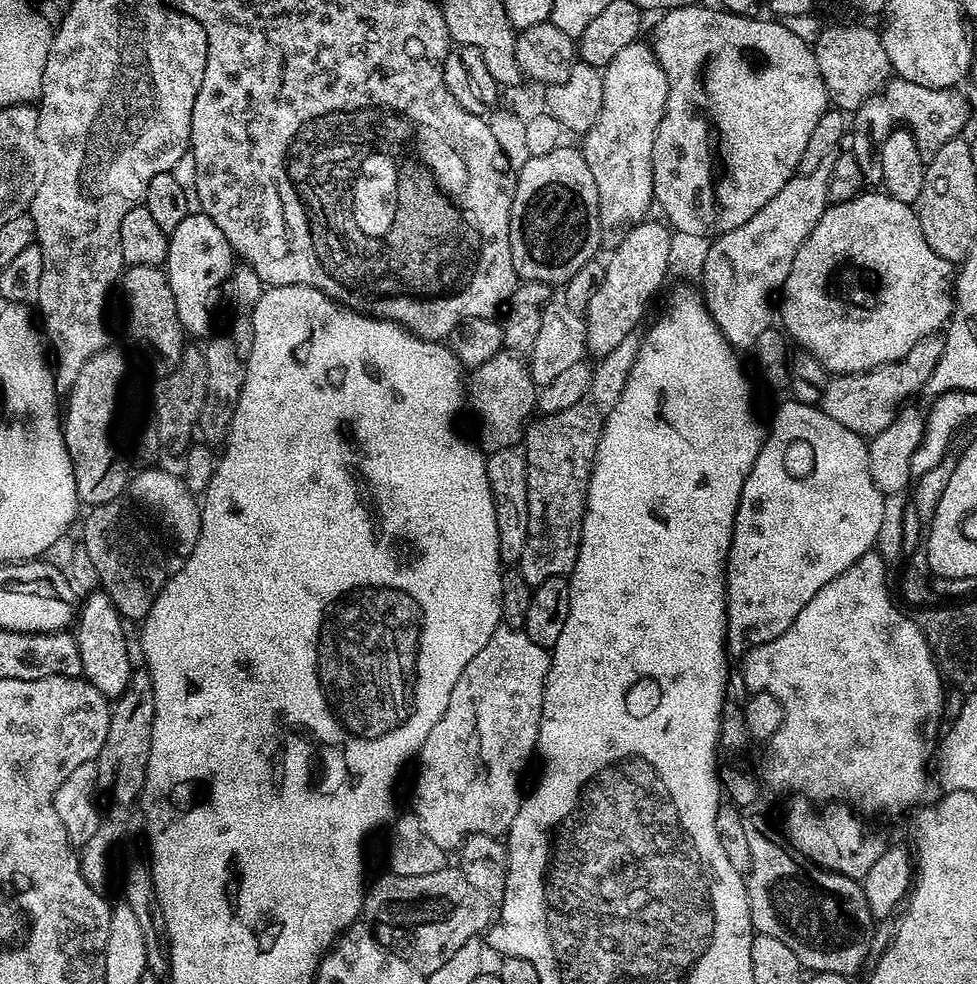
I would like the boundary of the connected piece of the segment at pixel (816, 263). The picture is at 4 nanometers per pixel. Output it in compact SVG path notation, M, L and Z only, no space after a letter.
M865 190L853 200L847 200L841 204L829 204L824 209L822 218L818 218L814 230L808 235L806 242L802 242L802 246L794 258L794 266L782 289L784 301L781 304L779 301L778 304L778 320L787 339L795 347L797 344L798 347L805 348L805 350L800 350L815 360L825 372L829 374L871 372L878 366L892 364L894 361L902 359L906 354L910 354L910 350L919 340L923 340L925 336L939 333L947 325L954 307L954 292L950 287L954 272L953 269L951 272L948 268L951 268L949 261L943 260L941 256L934 254L934 250L930 250L930 242L926 242L926 234L922 234L920 219L917 218L913 205L898 202L883 190Z

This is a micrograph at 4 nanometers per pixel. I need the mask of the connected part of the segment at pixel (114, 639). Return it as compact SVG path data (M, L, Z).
M95 590L83 600L78 608L78 624L80 626L74 630L76 641L78 642L78 650L82 658L82 676L89 684L92 684L103 696L109 698L119 698L124 692L128 691L128 683L134 671L132 665L132 656L128 653L128 640L124 637L125 621L122 619L120 611L114 606L114 602L108 597L107 592L103 590Z

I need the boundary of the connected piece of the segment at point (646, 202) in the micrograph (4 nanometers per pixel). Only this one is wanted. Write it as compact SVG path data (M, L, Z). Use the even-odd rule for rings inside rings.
M637 42L626 46L626 50L614 54L602 72L602 110L594 126L583 133L582 151L590 174L594 174L594 186L598 186L598 222L600 223L601 249L617 248L630 234L634 225L641 223L649 215L648 207L653 207L652 195L652 151L658 126L664 117L664 107L668 101L668 79L655 54L647 43Z

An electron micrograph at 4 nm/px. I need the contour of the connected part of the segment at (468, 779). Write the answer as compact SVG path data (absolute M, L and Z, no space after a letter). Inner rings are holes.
M501 626L494 630L490 642L470 658L462 678L450 690L446 714L438 718L438 726L430 730L418 753L420 769L412 788L411 811L430 839L446 850L459 849L464 839L474 834L503 837L520 809L522 791L520 779L532 752L537 751L536 739L540 729L540 707L544 697L544 680L548 677L549 649L530 642L519 627Z

